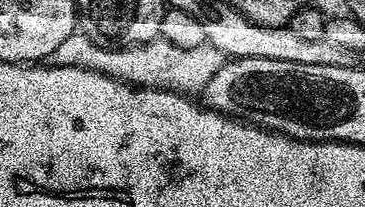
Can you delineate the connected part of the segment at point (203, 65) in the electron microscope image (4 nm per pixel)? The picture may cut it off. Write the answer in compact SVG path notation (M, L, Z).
M84 33L69 35L67 41L59 45L55 59L64 67L88 67L90 71L101 71L112 79L120 79L126 83L170 89L179 93L204 92L207 81L211 81L211 77L215 77L215 73L219 73L219 69L227 61L226 55L208 41L195 49L183 49L158 37L140 45L116 47L102 45Z

